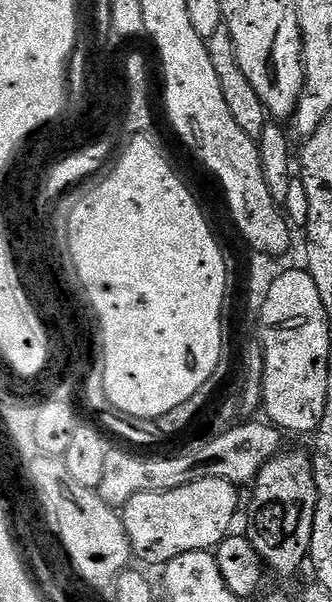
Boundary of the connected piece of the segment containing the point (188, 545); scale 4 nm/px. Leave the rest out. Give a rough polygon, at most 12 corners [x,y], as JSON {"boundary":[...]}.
{"boundary":[[206,478],[122,509],[137,561],[219,548],[237,485]]}

